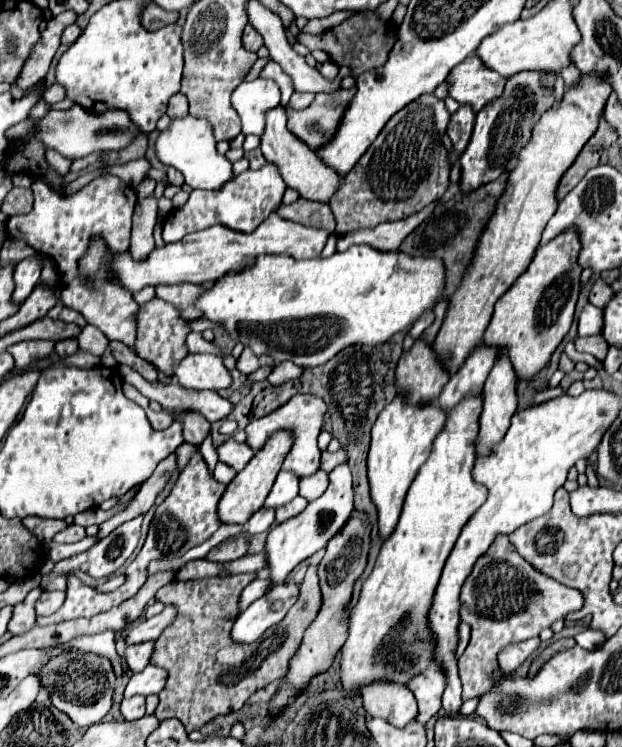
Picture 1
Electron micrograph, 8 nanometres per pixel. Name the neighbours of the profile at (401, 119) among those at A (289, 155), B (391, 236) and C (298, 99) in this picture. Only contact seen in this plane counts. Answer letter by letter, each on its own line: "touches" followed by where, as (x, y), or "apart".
A: touches (335, 190)
B: touches (388, 220)
C: apart

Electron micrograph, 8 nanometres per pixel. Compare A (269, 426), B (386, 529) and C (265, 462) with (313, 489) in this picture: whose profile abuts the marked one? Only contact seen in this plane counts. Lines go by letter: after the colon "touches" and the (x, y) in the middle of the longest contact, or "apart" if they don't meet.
A: touches (309, 474)
B: apart
C: apart

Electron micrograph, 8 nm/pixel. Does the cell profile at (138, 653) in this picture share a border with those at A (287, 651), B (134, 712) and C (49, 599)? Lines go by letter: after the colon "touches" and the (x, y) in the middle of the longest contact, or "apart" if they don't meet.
A: touches (152, 651)
B: apart
C: apart

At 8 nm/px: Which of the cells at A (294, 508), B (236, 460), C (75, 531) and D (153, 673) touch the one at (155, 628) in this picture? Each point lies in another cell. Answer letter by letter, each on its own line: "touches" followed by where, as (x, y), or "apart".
A: apart
B: apart
C: apart
D: apart

